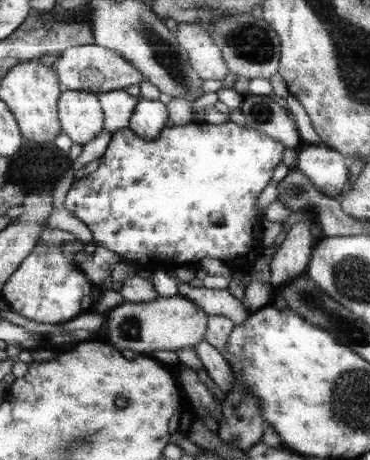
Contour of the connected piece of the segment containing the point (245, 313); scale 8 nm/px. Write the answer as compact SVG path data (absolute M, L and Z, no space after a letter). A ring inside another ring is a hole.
M178 281L178 293L187 299L194 300L208 315L223 315L243 325L248 320L251 311L247 309L235 295L225 289L211 289L203 285L193 287L187 282Z

